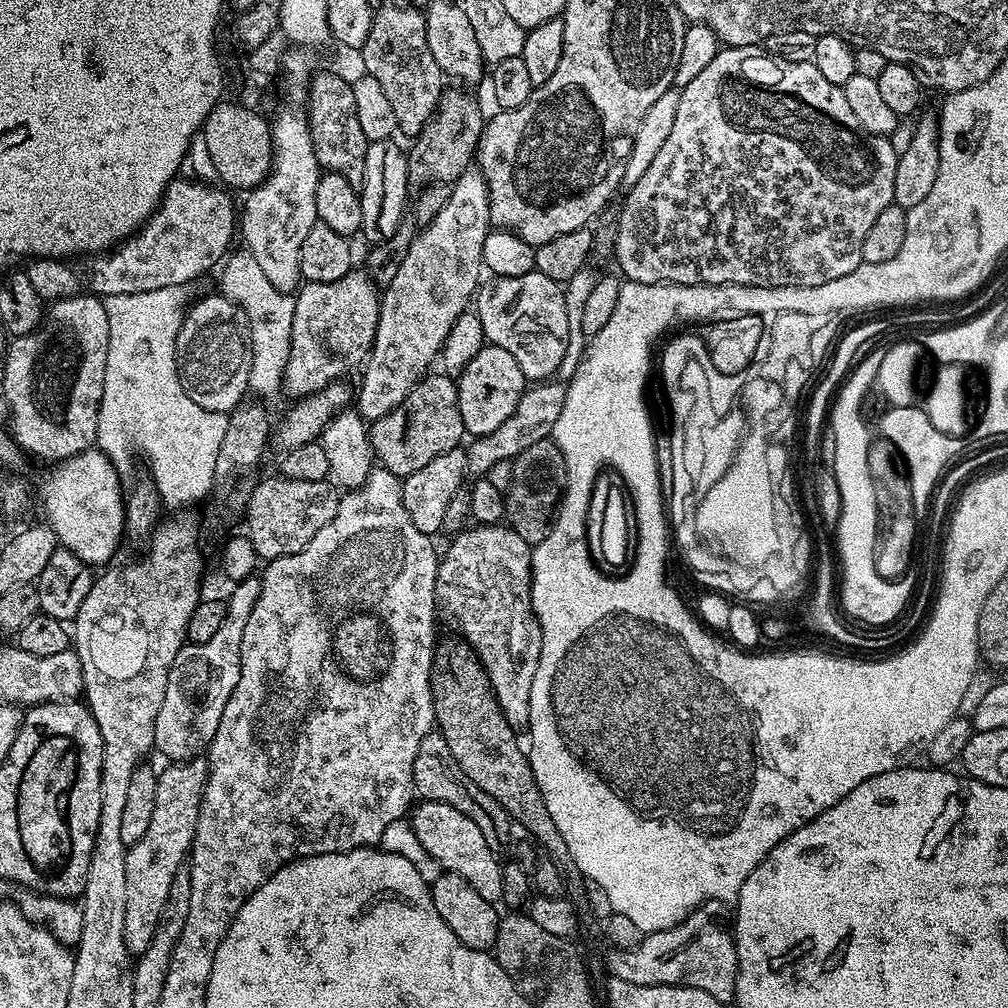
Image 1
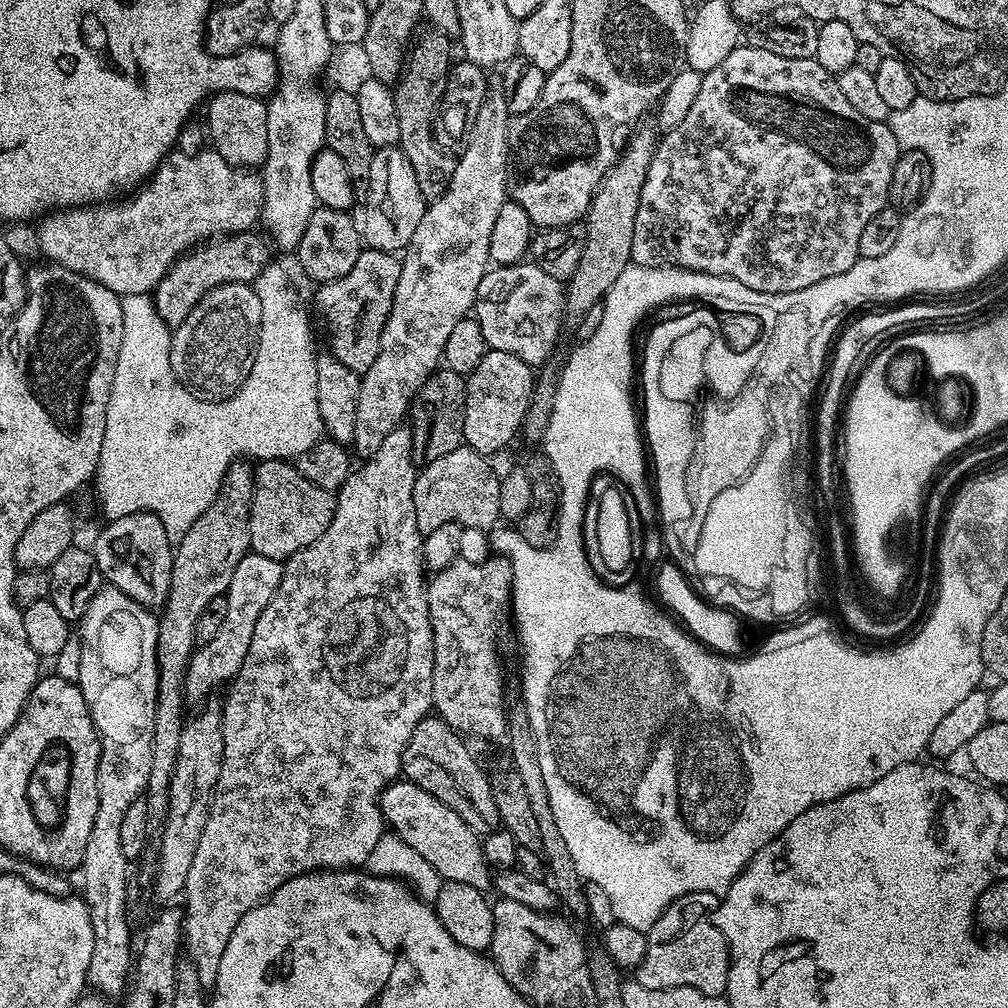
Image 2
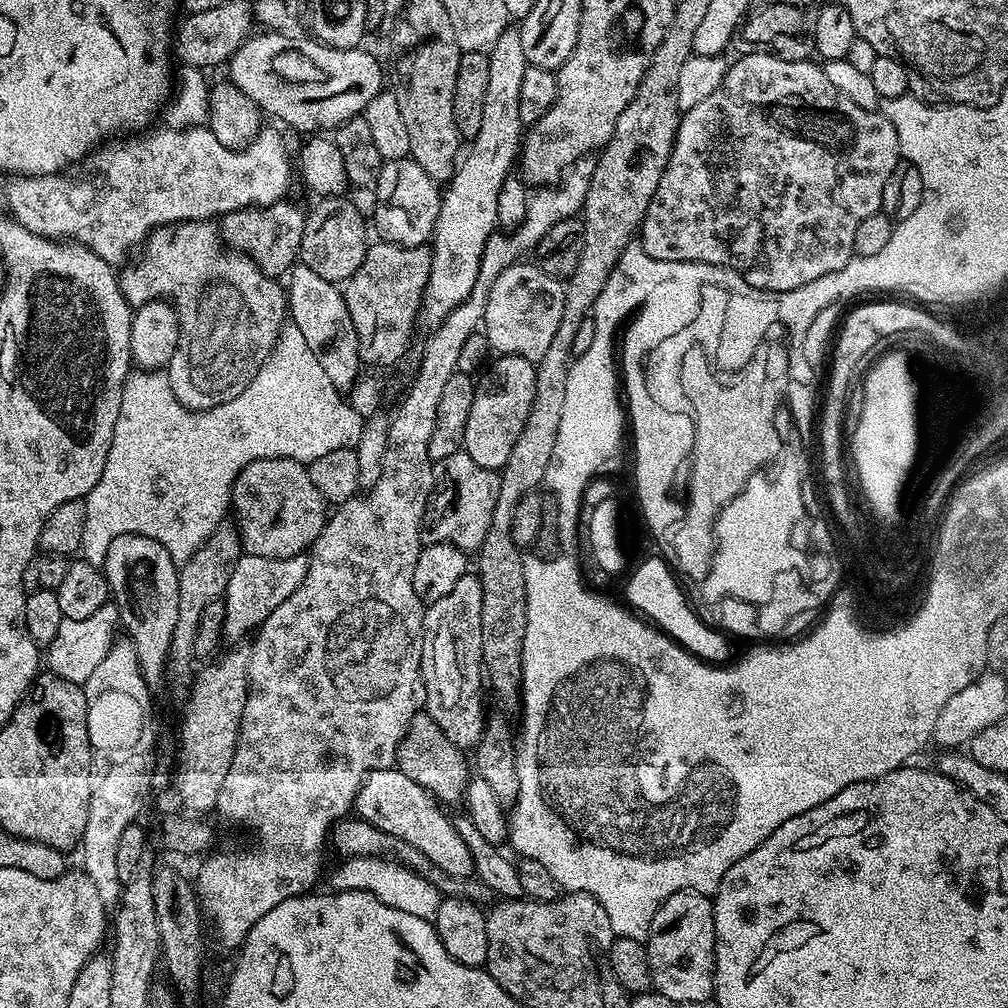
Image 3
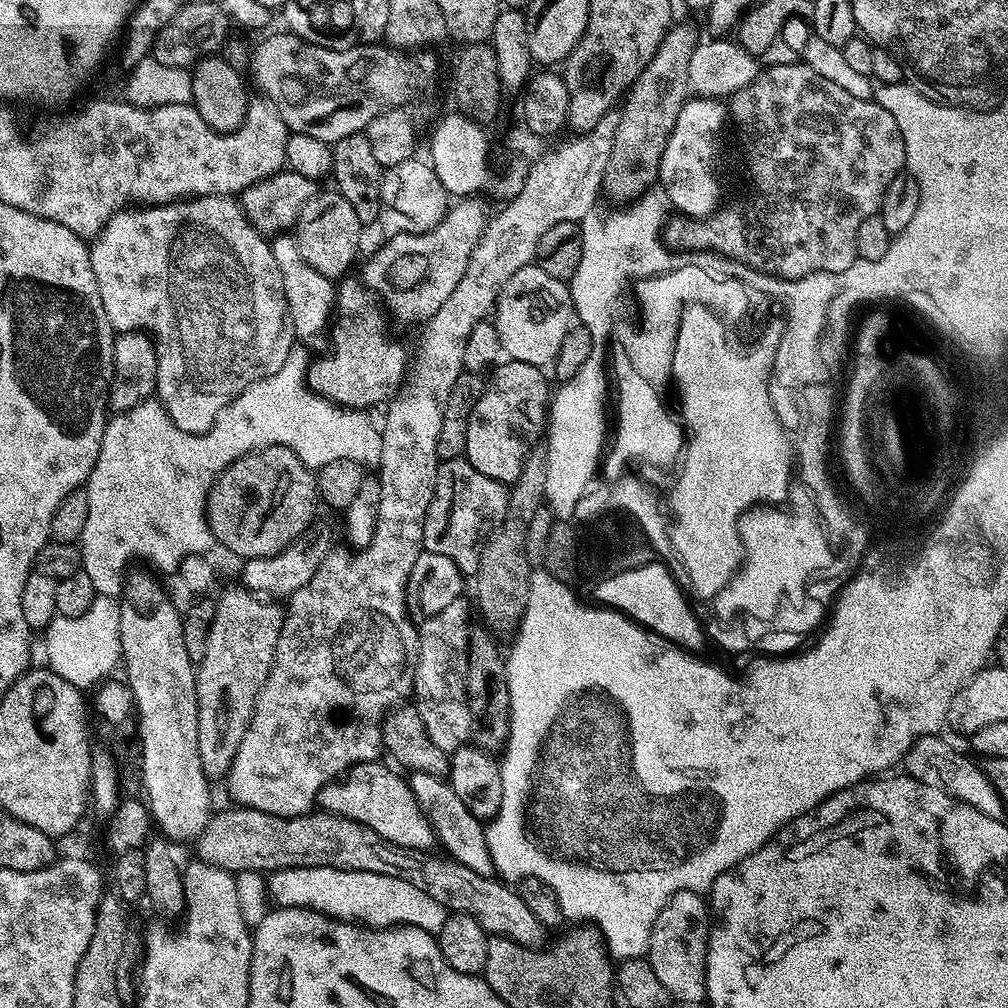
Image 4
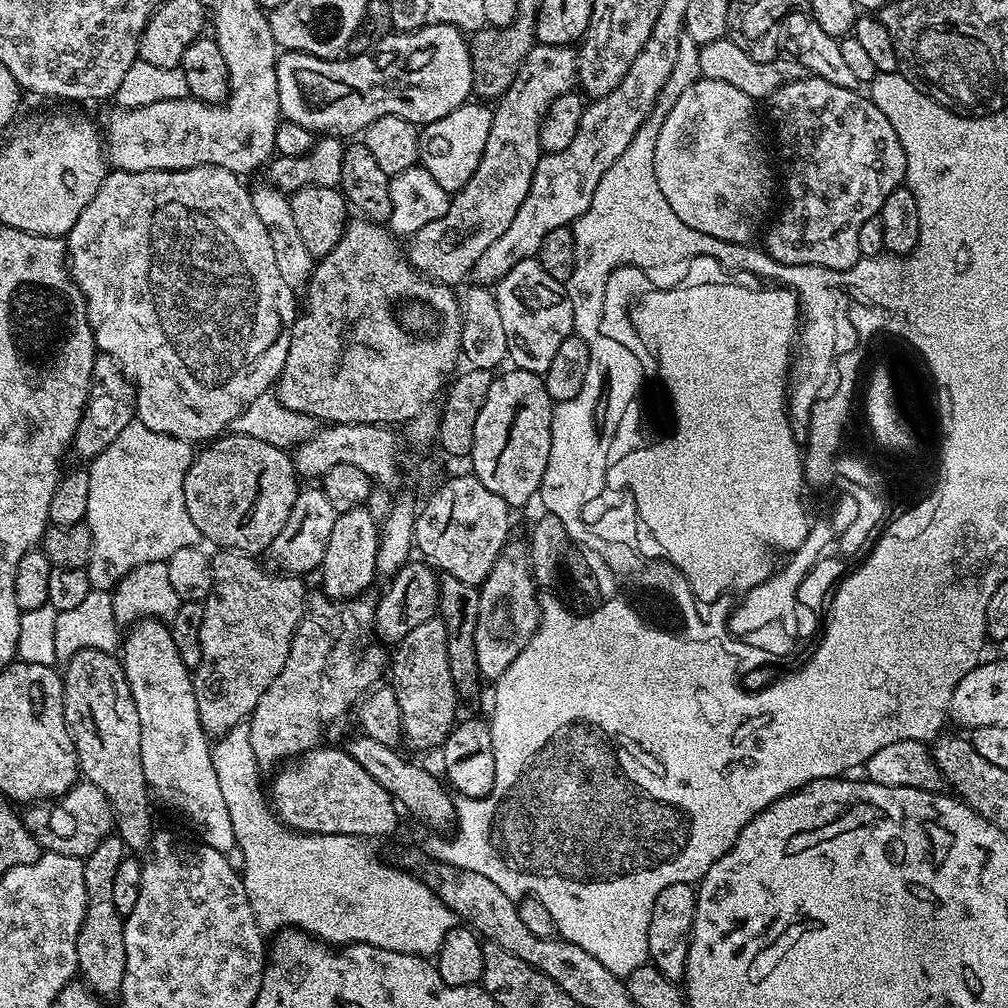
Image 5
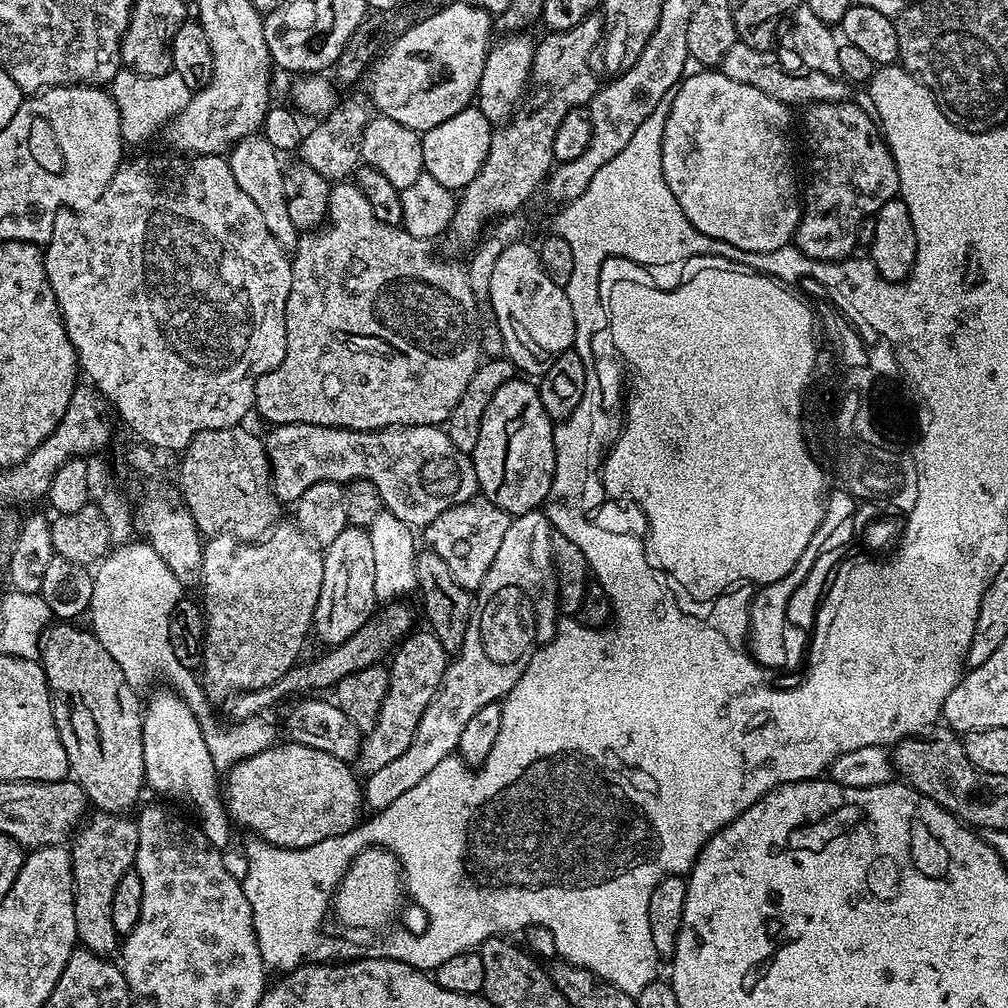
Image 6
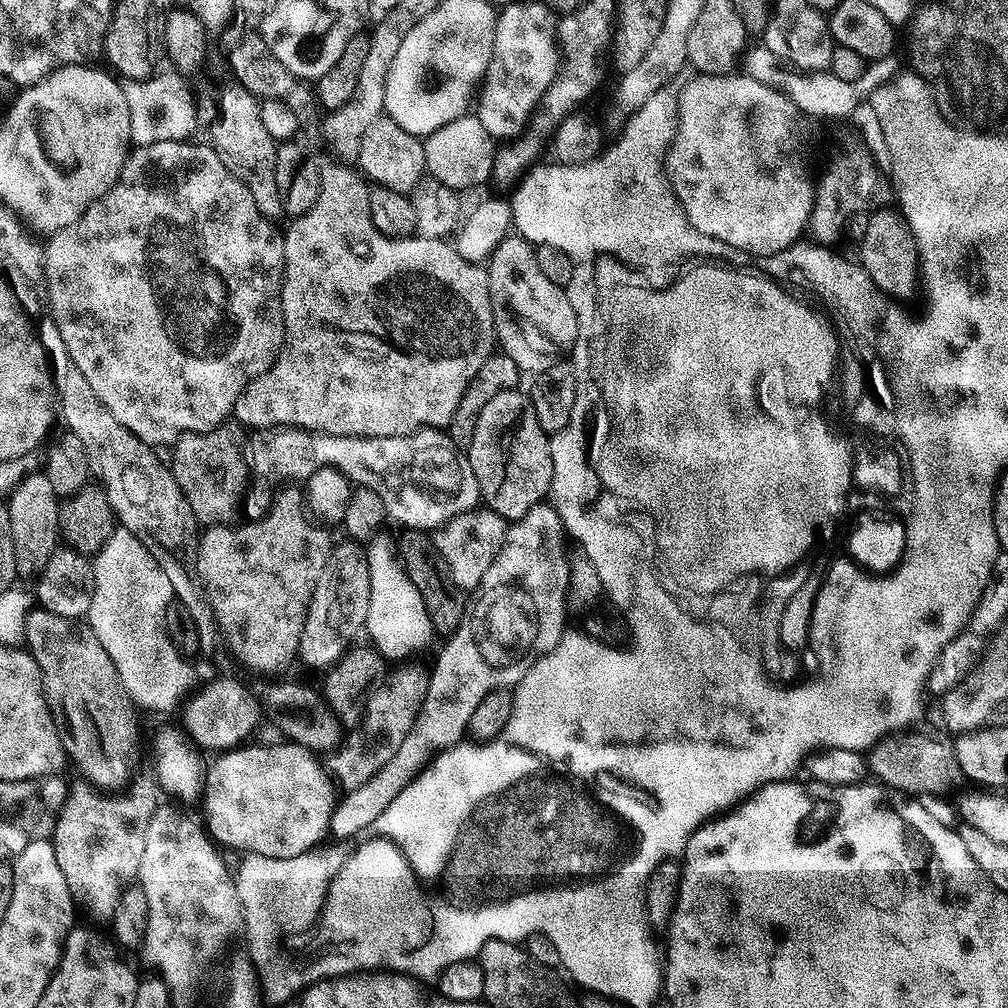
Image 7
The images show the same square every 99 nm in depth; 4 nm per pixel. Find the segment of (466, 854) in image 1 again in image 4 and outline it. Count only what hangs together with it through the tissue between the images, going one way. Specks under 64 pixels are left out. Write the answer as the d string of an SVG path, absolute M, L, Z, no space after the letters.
M384 762L354 764L342 778L320 789L319 807L370 826L374 834L382 834L382 838L386 838L386 842L394 842L394 846L410 846L423 852L435 849L438 841L434 830L418 810L407 779L396 772L391 772Z

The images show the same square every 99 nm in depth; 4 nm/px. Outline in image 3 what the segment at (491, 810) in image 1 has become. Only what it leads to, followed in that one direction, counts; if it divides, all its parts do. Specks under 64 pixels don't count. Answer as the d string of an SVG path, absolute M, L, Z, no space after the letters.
M422 710L414 714L398 746L395 767L399 768L402 774L406 774L406 778L418 782L418 786L422 786L435 800L440 801L441 805L459 805L464 799L464 790L470 779L470 760L464 756L467 756L465 749L450 742L450 738L442 734L438 722L434 722L434 718L430 718L427 711Z

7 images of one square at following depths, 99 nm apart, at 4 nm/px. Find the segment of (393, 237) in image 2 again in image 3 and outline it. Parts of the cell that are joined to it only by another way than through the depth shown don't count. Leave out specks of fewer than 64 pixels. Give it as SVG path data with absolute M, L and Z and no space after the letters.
M385 160L381 163L376 183L376 228L389 244L401 244L407 248L427 245L436 225L441 199L437 181L432 180L416 160Z

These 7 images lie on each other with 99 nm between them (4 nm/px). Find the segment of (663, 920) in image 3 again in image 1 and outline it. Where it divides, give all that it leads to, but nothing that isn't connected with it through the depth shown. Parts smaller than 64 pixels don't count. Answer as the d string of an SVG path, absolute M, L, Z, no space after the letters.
M701 906L678 926L647 933L642 943L633 948L612 948L606 959L607 971L612 971L615 979L634 986L685 984L687 988L706 990L706 994L714 994L718 1002L731 1005L736 999L738 974L736 941L729 929L727 932L712 921L708 910Z

